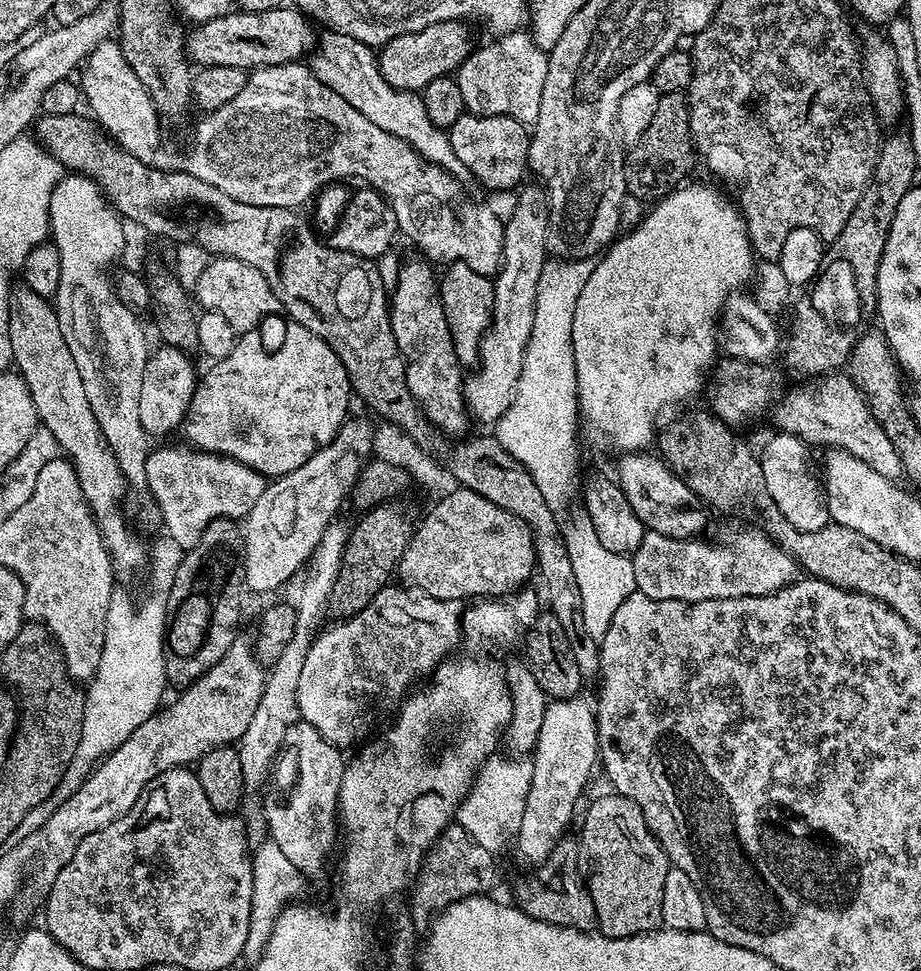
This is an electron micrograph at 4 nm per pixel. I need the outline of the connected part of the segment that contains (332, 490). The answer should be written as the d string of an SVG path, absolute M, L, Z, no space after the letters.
M346 419L340 433L326 447L302 462L298 470L277 476L269 483L262 498L254 502L254 510L242 521L242 576L244 572L246 588L248 583L252 592L272 592L307 565L323 532L333 523L332 515L355 485L362 461L373 451L373 429L364 420Z

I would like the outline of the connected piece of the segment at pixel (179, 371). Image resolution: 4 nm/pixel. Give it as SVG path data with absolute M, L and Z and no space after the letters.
M167 346L153 347L148 354L148 361L142 370L142 394L138 398L138 418L142 418L142 426L148 432L149 437L164 436L172 427L179 425L187 415L189 406L192 405L192 395L198 383L198 371L192 366L189 353L180 348Z

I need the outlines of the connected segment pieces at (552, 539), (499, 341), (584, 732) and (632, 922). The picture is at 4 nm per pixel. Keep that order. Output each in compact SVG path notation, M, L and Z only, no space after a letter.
M495 435L471 436L457 443L461 444L446 459L447 468L457 478L459 487L490 494L490 499L502 506L502 510L510 510L510 514L522 518L531 526L538 576L544 579L548 587L547 607L554 618L562 622L562 630L566 630L566 642L570 642L570 650L574 654L574 662L578 662L581 677L599 677L600 645L597 640L590 638L590 634L586 634L586 622L582 622L582 594L578 594L578 578L574 578L574 566L562 539L562 524L557 513L546 506L546 498L542 498L542 492L538 486L534 486L530 474L496 441Z
M537 188L526 189L517 198L512 217L504 220L504 255L492 285L492 324L482 338L476 376L469 375L462 389L465 405L475 419L477 416L480 420L499 421L501 414L511 406L512 395L516 393L516 383L524 362L524 351L534 326L538 278L542 278L542 270L550 259L548 208L544 205L545 193Z
M573 698L571 700L552 700L544 709L542 730L538 742L531 753L532 781L526 794L526 810L522 810L520 829L514 837L514 849L528 864L540 866L551 853L557 840L565 835L564 827L572 820L572 811L576 808L576 799L584 792L588 779L592 776L592 767L598 764L596 747L596 714L591 703Z
M619 794L612 796L600 796L584 812L584 821L580 824L580 834L578 833L579 859L582 861L582 872L586 877L587 892L593 900L594 910L596 911L595 923L599 931L605 936L641 936L644 932L657 931L663 925L664 915L662 914L662 892L666 890L666 874L670 867L668 855L664 848L656 841L656 836L650 830L642 810L632 800L628 800Z

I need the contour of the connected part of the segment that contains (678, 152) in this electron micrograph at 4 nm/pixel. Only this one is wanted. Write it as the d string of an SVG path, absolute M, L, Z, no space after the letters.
M661 95L650 126L640 141L631 145L629 152L632 153L626 156L628 187L631 195L640 200L655 202L667 196L685 179L683 176L691 170L694 161L694 145L692 131L688 128L688 105L683 95Z

